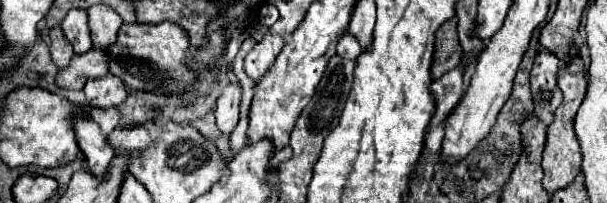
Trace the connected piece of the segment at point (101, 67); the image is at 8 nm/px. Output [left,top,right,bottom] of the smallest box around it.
[56,49,110,89]

